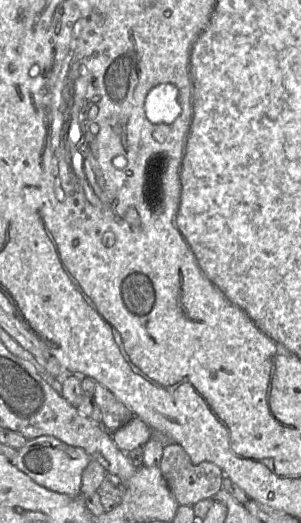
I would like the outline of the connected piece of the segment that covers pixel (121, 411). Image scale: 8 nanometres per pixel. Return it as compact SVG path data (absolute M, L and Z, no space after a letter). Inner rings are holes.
M96 382L94 398L101 411L101 425L111 434L135 417L135 414L101 383Z

